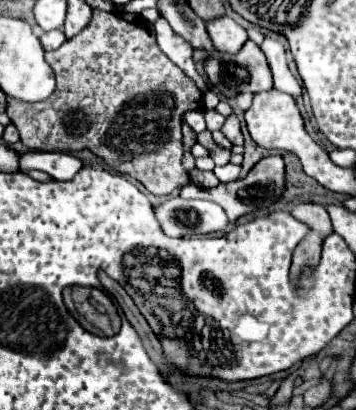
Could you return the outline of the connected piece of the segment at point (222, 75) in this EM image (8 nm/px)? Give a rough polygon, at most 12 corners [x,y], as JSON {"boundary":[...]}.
{"boundary":[[253,41],[205,59],[211,91],[233,99],[273,87]]}

